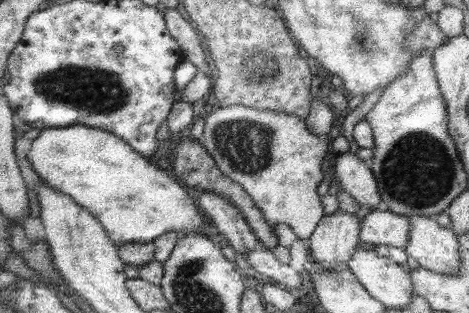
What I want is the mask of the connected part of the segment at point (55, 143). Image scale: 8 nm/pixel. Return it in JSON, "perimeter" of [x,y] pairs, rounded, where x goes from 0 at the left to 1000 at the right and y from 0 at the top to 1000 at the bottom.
{"perimeter":[[[181,399],[94,409],[68,447],[55,508],[90,588],[147,626],[158,649],[205,693],[249,786],[281,773],[320,776],[335,751],[367,738],[384,751],[405,738],[431,738],[431,725],[443,719],[431,700],[437,687],[420,677],[422,661],[414,658],[405,610],[380,572],[362,562],[356,540],[335,534],[330,521],[288,486],[267,447],[235,422]]]}

